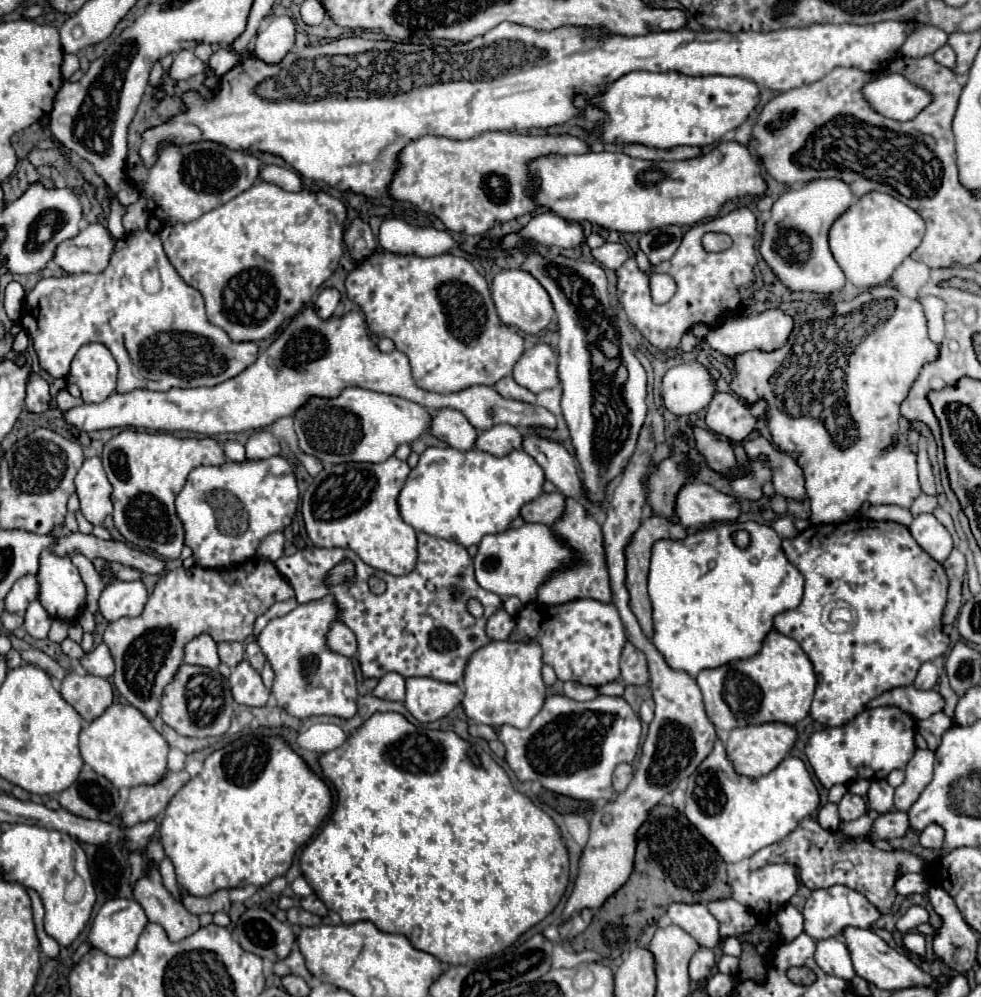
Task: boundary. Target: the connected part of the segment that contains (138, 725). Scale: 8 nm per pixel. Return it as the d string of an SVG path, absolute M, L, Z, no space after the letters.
M112 704L102 716L88 722L80 730L80 754L96 774L108 778L116 788L134 788L154 784L166 772L166 740L154 730L152 722L130 704Z

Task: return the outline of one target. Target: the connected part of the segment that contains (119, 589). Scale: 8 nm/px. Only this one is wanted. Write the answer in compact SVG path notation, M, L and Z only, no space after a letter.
M114 580L104 588L98 600L98 606L100 606L100 614L108 622L114 622L124 616L138 616L146 600L148 600L148 592L142 580L136 580L136 582Z

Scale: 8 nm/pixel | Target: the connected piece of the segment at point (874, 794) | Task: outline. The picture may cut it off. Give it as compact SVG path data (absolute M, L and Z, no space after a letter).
M874 780L868 790L868 806L878 814L886 814L894 808L894 788L886 780Z

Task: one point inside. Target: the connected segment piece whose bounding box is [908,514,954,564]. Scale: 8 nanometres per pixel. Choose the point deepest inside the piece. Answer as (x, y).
(926, 530)

